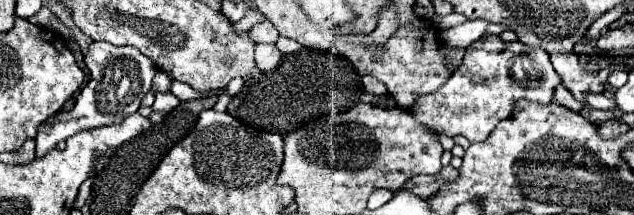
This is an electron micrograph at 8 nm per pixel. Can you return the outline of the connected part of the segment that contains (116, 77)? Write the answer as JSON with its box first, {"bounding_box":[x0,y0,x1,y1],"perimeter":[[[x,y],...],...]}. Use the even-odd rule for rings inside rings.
{"bounding_box":[35,40,157,158],"perimeter":[[[101,40],[89,44],[85,54],[85,66],[89,68],[91,80],[77,96],[77,104],[71,112],[57,112],[53,118],[49,118],[49,122],[39,126],[39,134],[35,138],[35,158],[43,158],[61,140],[67,140],[79,130],[117,124],[125,116],[137,112],[141,98],[151,90],[151,80],[157,72],[157,66],[153,66],[153,62],[145,58],[137,48],[113,46]]]}

